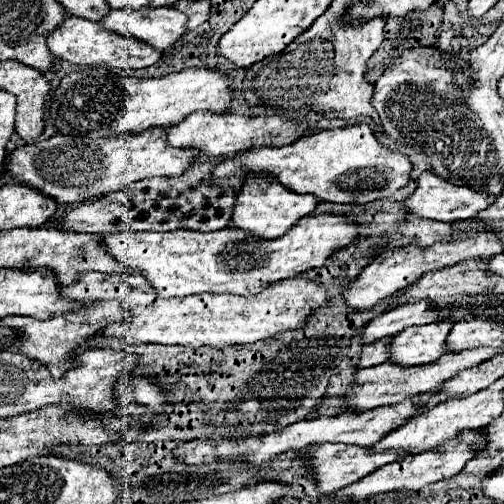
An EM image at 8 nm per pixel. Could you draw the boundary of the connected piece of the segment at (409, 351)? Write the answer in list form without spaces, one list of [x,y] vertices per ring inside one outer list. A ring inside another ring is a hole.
[[[437,321],[423,327],[407,327],[395,335],[389,345],[391,361],[403,367],[437,361],[443,353],[447,353],[445,341],[453,323],[455,321]]]

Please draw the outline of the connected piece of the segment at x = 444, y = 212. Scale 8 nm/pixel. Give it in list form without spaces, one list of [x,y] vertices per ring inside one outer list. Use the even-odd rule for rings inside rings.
[[[425,171],[417,183],[419,183],[417,191],[407,199],[409,211],[417,217],[431,219],[431,221],[447,221],[449,223],[449,221],[469,219],[497,201],[497,195],[493,195],[493,193],[479,193],[479,191],[473,191],[471,187],[465,187],[465,185],[461,185],[461,187],[453,185],[433,171]]]

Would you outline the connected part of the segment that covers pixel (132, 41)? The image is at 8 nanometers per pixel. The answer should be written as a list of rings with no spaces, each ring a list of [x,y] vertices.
[[[67,17],[63,21],[63,25],[55,33],[49,35],[47,47],[57,59],[69,61],[73,65],[111,65],[111,67],[119,67],[119,69],[151,67],[163,55],[157,49],[153,49],[151,45],[147,45],[135,37],[127,37],[123,33],[111,33],[111,31],[103,29],[97,21],[87,21],[87,19],[79,19],[79,17]]]

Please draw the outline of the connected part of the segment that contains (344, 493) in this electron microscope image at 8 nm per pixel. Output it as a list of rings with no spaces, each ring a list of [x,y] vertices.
[[[479,431],[459,433],[459,437],[455,437],[451,441],[443,441],[443,445],[437,445],[435,449],[429,449],[427,453],[419,453],[415,457],[403,457],[401,461],[389,463],[383,469],[369,473],[367,477],[363,477],[363,481],[357,481],[355,485],[349,485],[347,489],[341,489],[339,493],[335,493],[335,497],[337,499],[351,497],[355,501],[365,501],[371,495],[393,491],[393,489],[415,489],[417,491],[425,485],[431,485],[441,479],[449,479],[449,477],[457,475],[465,467],[465,463],[475,457],[475,451],[473,451],[475,445],[483,445],[483,437],[479,437]]]

